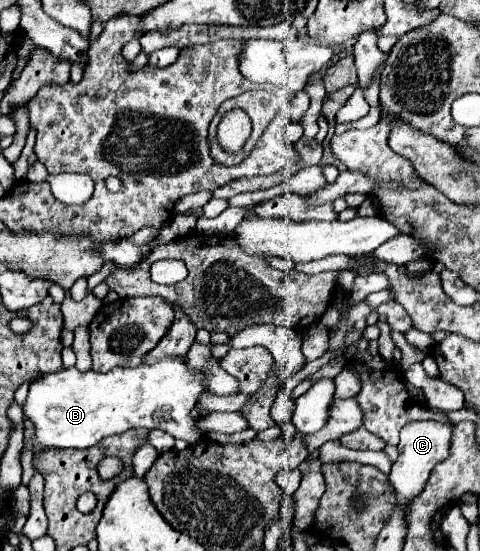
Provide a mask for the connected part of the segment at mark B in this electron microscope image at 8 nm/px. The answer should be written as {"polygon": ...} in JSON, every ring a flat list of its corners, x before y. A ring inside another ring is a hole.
{"polygon":[[163,358,153,366,143,362,137,368,113,368,107,374,99,374,93,370,79,372,73,366,73,368,63,368,59,372,49,374,45,376,45,380,43,378,35,380,29,386,29,396,23,404,23,414,35,426,33,456,39,456,43,450,49,450,49,448,57,448,57,450,91,448,105,436,123,434,131,428,147,428,147,430,159,428,171,434,173,438,185,440,187,444,195,444,199,438,205,436,201,434,201,430,197,430,197,422,193,422,193,416,191,416,195,400,203,392,203,380,205,380,203,374,191,372,187,366,187,360,179,360,179,358]]}

